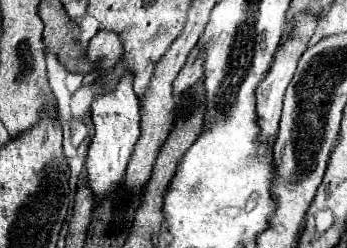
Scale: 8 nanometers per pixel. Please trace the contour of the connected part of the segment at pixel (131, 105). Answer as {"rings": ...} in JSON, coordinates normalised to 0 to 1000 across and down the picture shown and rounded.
{"rings":[[[360,282],[326,363],[303,363],[262,419],[274,540],[251,621],[251,726],[280,806],[303,798],[354,726],[383,589],[401,556],[401,395],[383,371],[383,290]]]}

